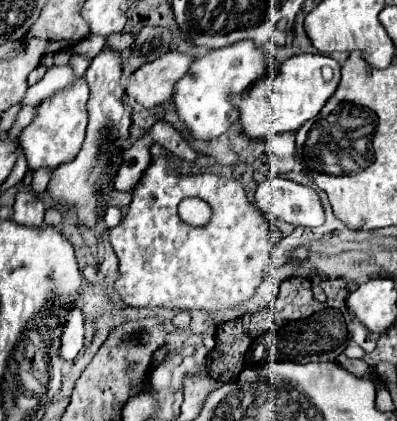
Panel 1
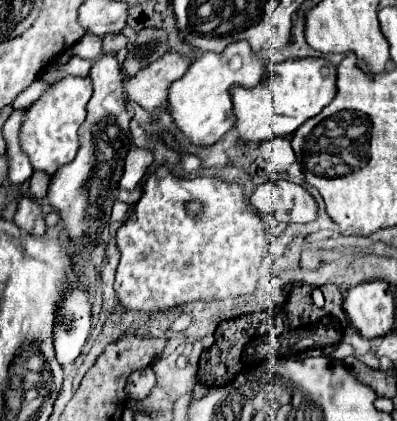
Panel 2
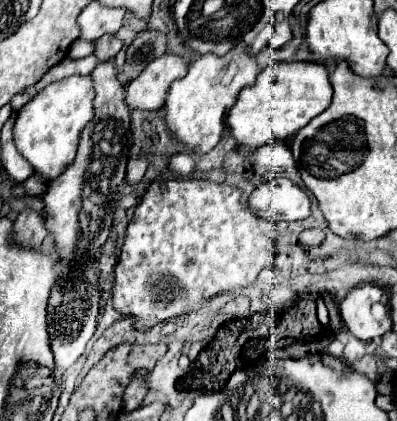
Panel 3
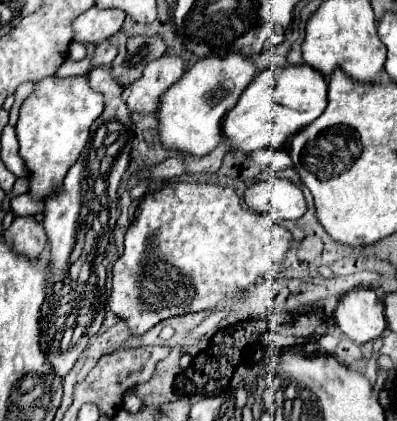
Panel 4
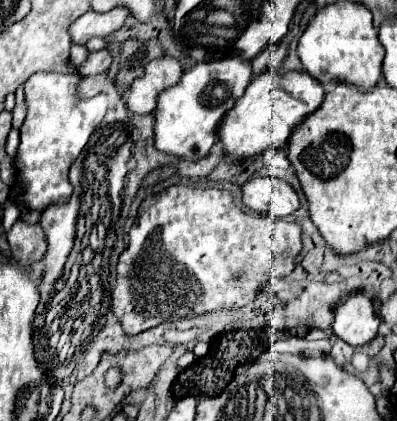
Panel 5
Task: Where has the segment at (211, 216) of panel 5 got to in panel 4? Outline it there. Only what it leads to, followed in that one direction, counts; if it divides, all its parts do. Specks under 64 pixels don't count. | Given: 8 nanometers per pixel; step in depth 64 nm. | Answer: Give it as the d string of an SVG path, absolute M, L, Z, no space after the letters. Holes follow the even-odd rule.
M170 182L160 190L148 192L140 202L138 214L126 232L124 252L114 264L114 290L108 306L118 318L126 320L132 334L144 334L166 318L214 308L222 298L240 296L256 278L268 272L280 272L288 242L290 232L268 216L244 210L234 188L200 182Z

